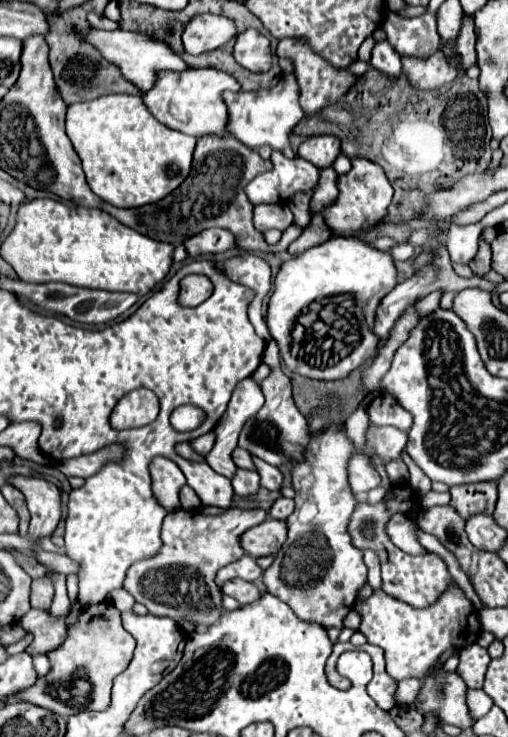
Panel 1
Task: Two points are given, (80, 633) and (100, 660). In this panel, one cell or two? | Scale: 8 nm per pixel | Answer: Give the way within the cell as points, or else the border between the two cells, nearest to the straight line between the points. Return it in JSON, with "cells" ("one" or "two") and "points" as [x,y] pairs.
{"cells":"one","points":[[93,647]]}

